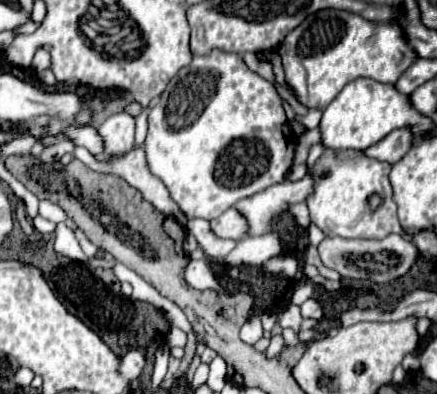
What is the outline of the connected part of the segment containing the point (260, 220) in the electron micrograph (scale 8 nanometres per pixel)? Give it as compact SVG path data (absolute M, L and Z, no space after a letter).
M310 174L304 176L300 182L288 182L284 180L282 184L274 184L266 188L260 194L254 194L250 198L244 198L236 204L240 214L246 216L250 230L250 236L260 236L270 228L270 220L276 212L282 212L288 204L294 202L304 202L312 194L312 178Z

